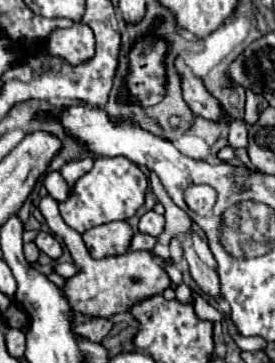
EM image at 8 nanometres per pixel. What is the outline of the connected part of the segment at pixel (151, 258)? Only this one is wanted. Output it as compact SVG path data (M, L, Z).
M50 196L42 198L38 208L40 208L42 216L46 218L50 232L54 236L58 236L64 242L64 246L70 250L72 264L78 268L78 272L72 278L66 278L64 286L60 288L62 296L68 300L68 306L72 312L84 314L88 318L94 318L94 316L110 318L118 312L126 312L130 308L130 304L136 304L138 300L144 300L146 296L162 294L164 288L170 286L170 278L164 272L164 260L158 258L156 254L126 252L122 256L108 256L108 258L94 260L88 254L88 250L82 242L82 236L66 226L66 222L62 220L62 216L58 212L58 204Z

